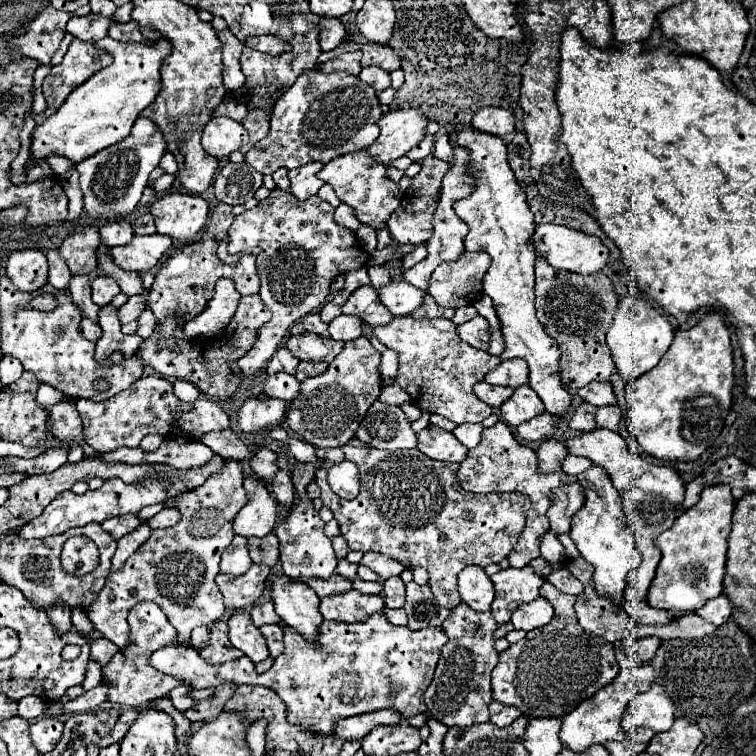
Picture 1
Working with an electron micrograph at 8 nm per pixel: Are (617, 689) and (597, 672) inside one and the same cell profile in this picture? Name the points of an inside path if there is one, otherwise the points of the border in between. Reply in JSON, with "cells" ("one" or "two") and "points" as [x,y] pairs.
{"cells":"two","points":[[577,707],[585,699],[590,699],[593,695],[596,695],[619,674],[619,664],[615,657],[614,644]]}

